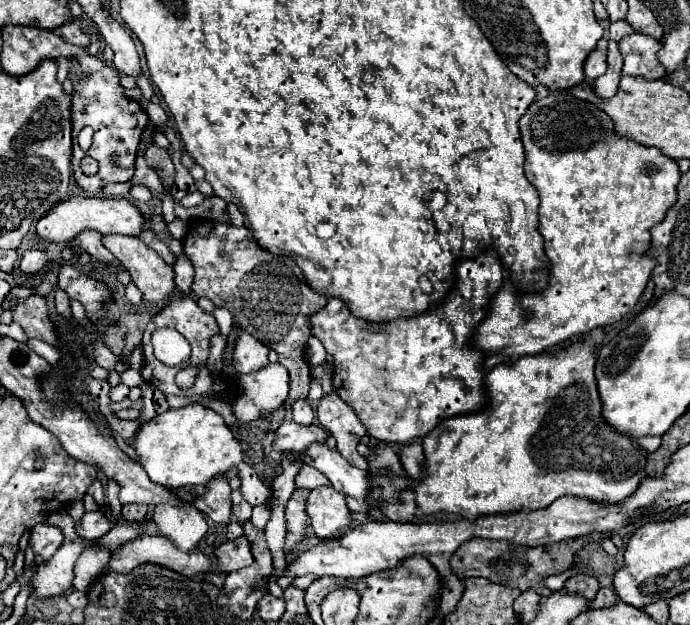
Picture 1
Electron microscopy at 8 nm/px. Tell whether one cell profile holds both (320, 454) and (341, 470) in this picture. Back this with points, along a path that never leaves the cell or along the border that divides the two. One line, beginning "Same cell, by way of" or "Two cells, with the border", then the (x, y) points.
Same cell, by way of (330, 463)

